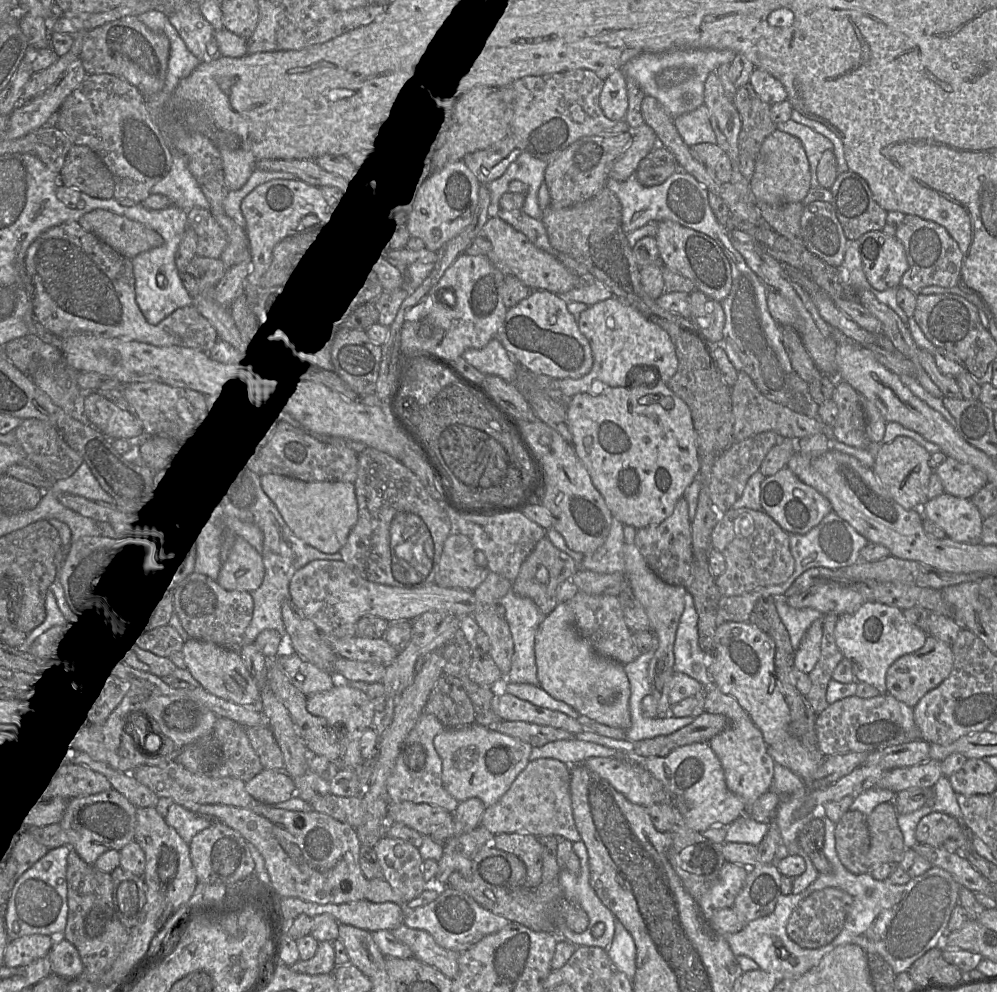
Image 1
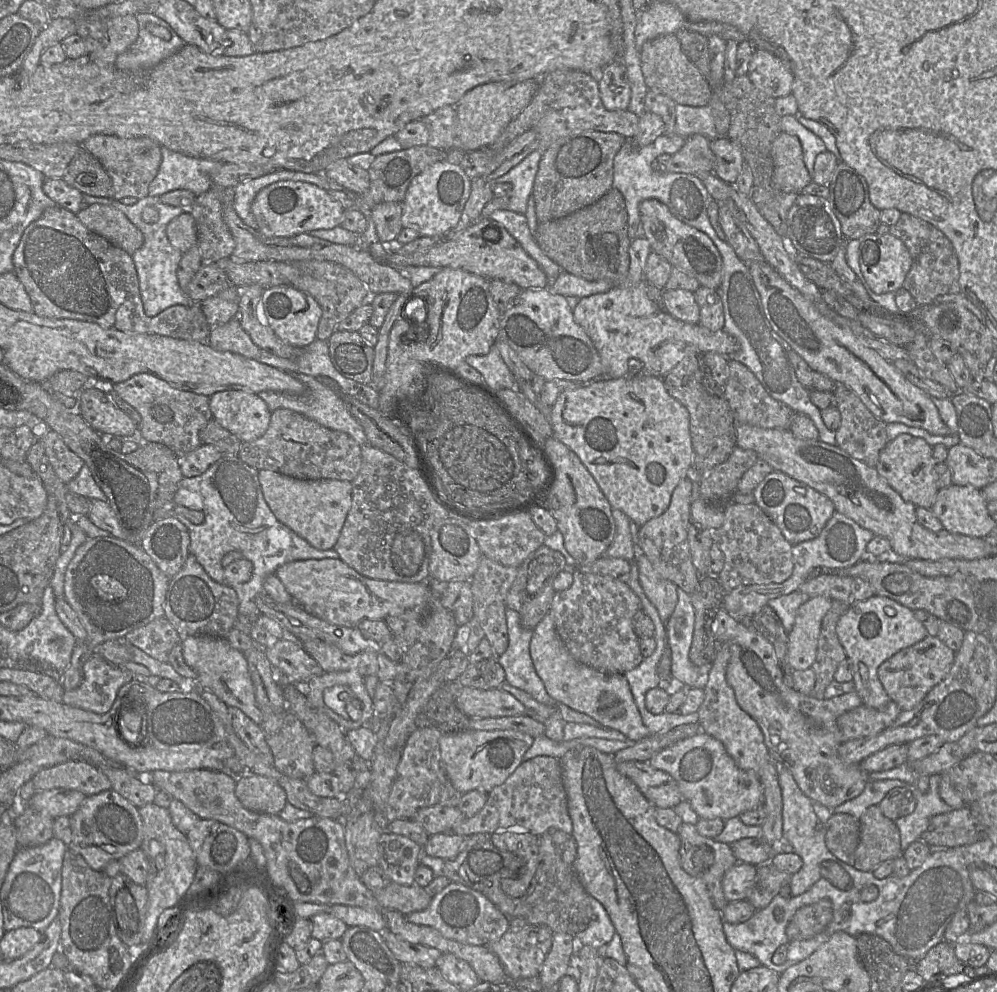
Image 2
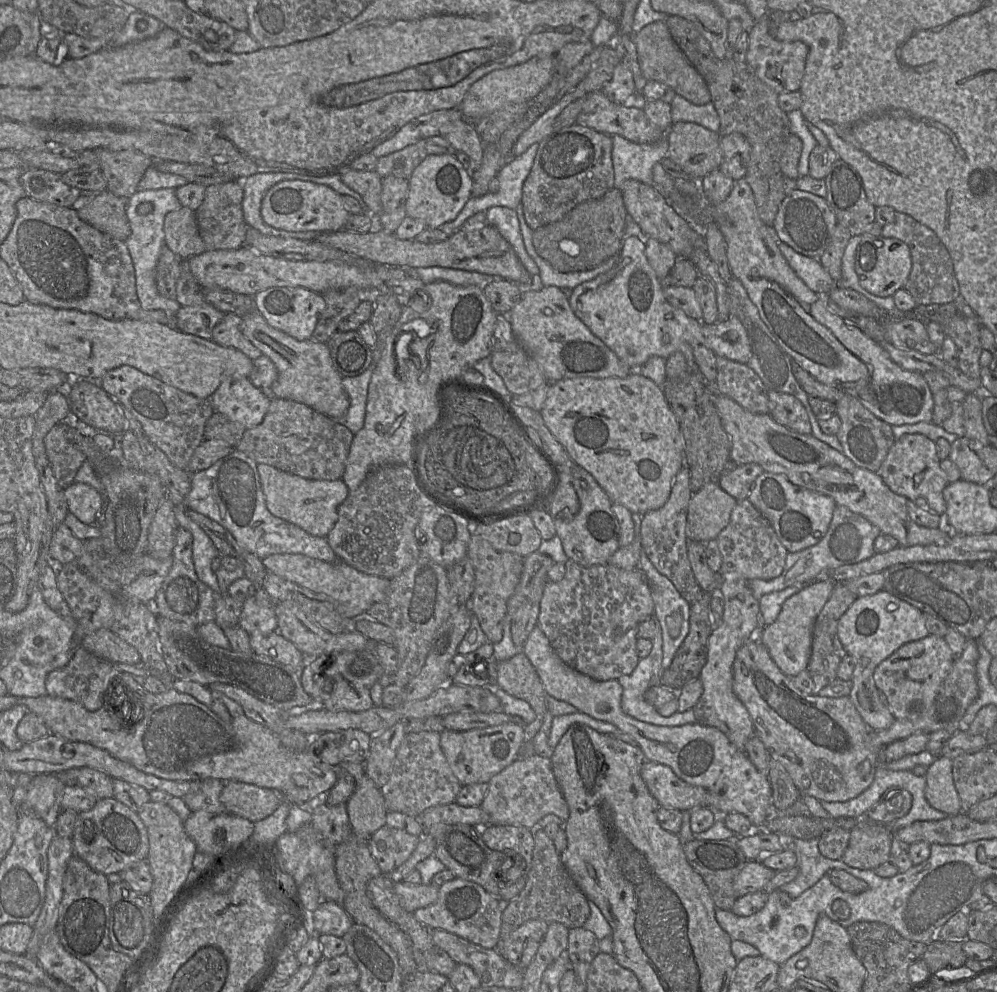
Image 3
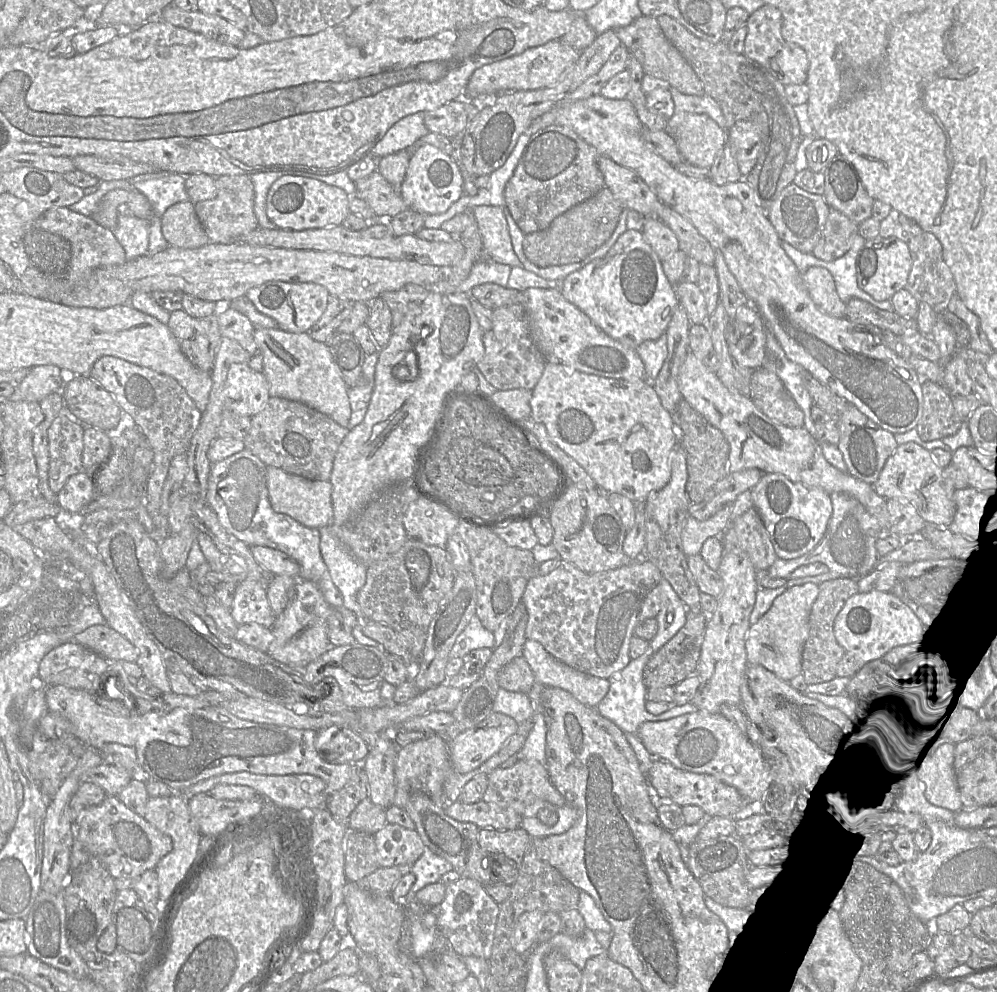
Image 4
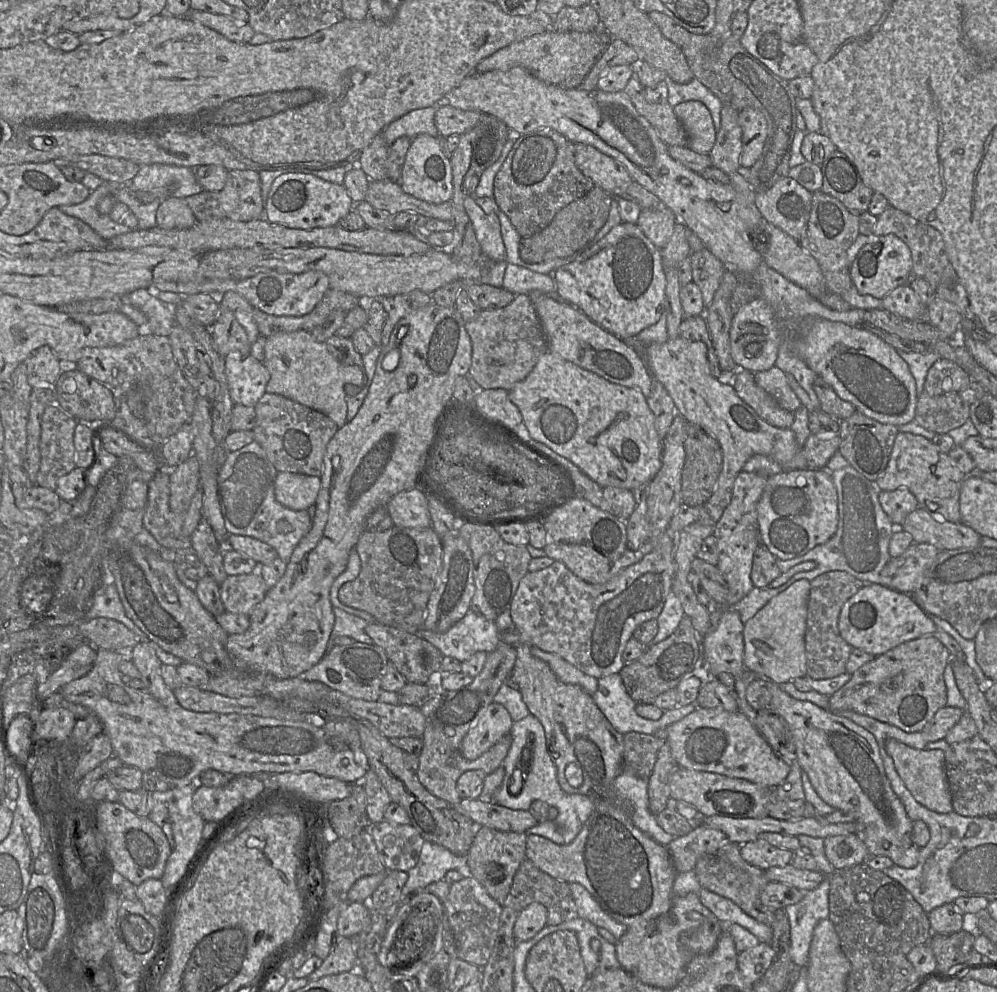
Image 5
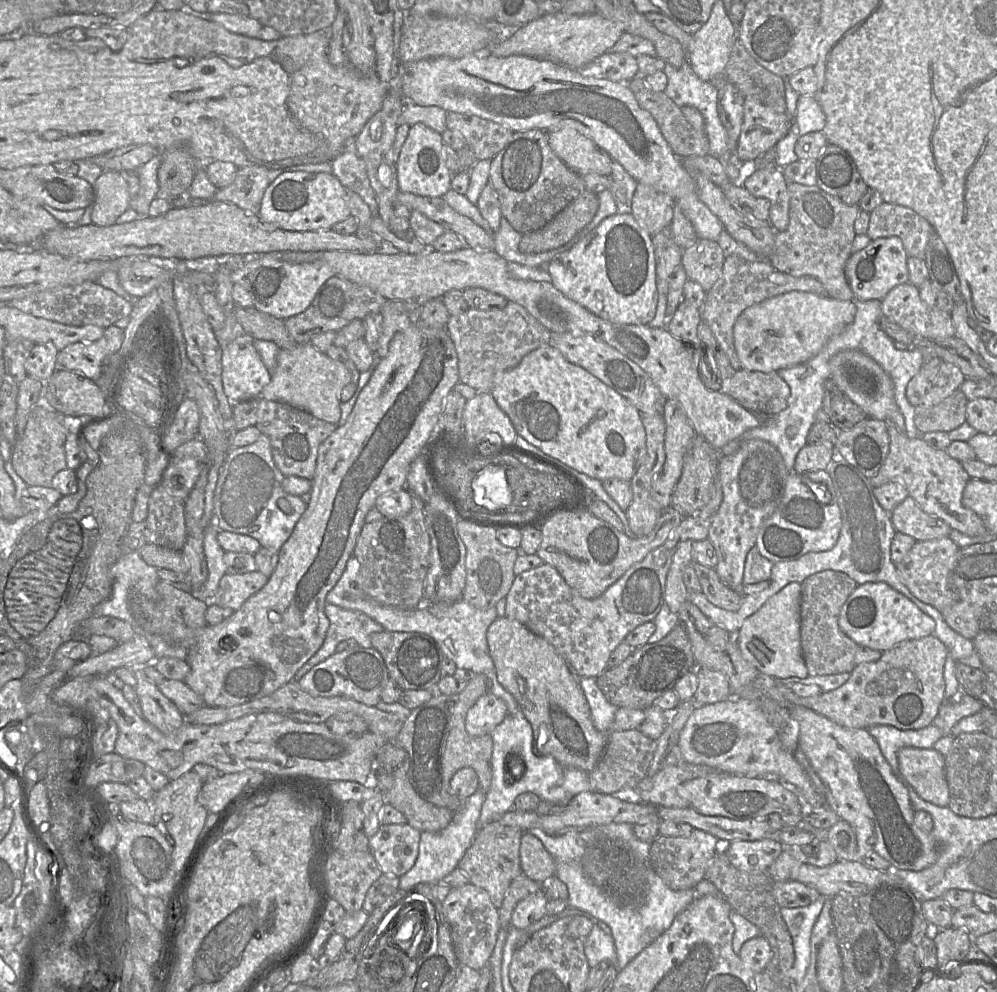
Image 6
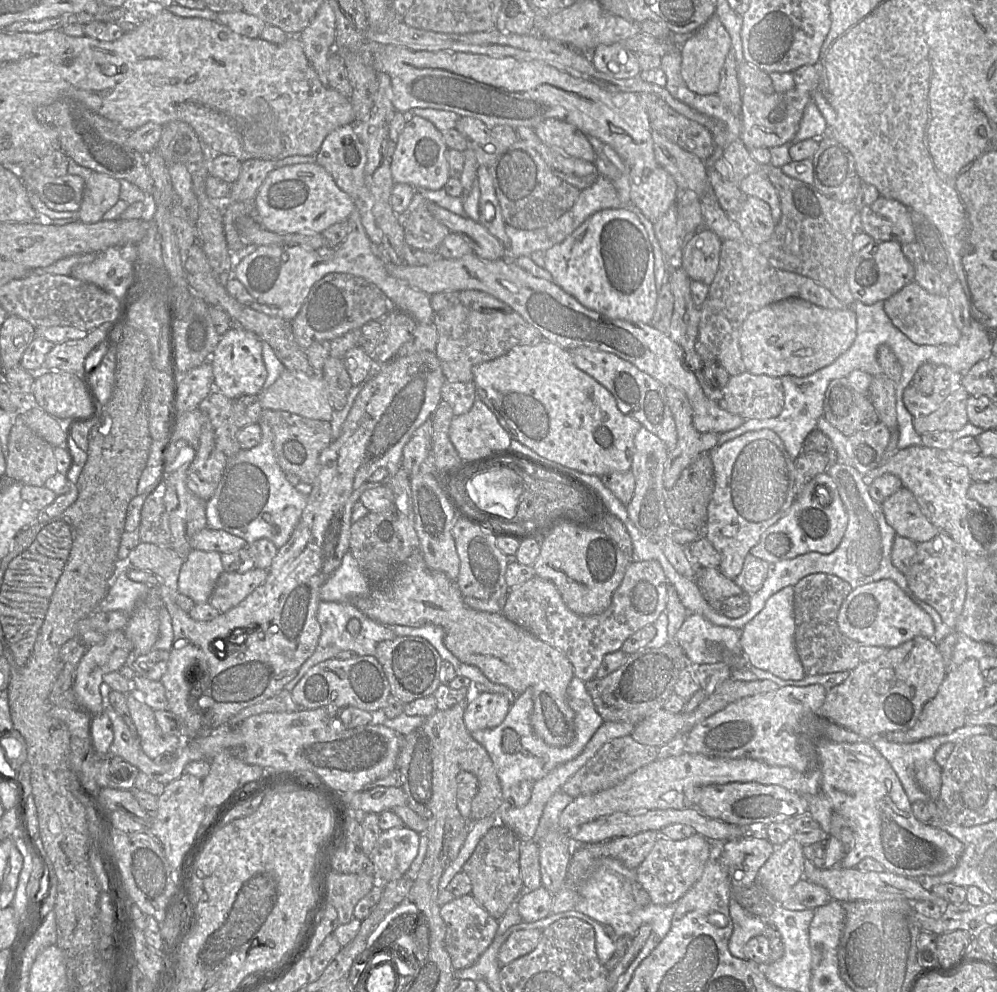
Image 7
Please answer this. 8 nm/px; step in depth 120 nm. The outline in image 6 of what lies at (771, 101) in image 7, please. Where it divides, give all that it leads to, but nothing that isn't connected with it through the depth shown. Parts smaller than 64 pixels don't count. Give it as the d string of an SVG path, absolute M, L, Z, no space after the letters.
M745 97L736 158L741 162L754 161L789 132L793 121L787 113L777 113L755 98Z

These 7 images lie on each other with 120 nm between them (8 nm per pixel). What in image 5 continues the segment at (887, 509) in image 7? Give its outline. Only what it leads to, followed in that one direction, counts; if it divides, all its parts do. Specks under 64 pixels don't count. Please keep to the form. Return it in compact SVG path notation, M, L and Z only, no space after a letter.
M918 507L897 527L910 534L913 543L928 543L939 551L980 546L981 536L963 523L939 519Z

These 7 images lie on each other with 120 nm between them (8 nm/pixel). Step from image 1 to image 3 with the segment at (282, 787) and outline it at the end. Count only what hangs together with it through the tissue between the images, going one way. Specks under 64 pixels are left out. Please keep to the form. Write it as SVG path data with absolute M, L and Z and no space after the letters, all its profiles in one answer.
M231 780L225 783L219 800L228 813L255 823L271 815L284 799L273 789Z

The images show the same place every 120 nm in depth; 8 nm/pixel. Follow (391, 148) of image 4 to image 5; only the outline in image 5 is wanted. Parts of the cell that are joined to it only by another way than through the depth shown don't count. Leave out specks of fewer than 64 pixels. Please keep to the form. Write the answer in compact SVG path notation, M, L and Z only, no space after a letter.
M435 106L415 109L396 119L383 131L385 142L391 146L402 136L413 139L421 134L437 138L440 133L434 122L436 110Z

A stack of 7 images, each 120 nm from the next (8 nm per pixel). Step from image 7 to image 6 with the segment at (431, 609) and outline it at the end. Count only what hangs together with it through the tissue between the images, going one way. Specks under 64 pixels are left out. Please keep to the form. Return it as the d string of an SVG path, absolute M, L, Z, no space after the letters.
M498 617L486 638L496 680L512 694L530 722L540 754L551 755L563 767L591 772L605 751L607 734L595 728L579 677L566 659L544 638L507 617Z

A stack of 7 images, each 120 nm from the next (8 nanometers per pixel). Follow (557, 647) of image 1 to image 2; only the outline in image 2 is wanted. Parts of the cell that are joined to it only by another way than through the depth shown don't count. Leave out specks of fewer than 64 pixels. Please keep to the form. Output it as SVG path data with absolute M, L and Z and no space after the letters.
M548 612L533 629L529 651L538 676L556 702L589 715L602 726L621 732L628 740L637 742L651 735L642 721L625 676L606 674L576 661L556 631L552 612Z

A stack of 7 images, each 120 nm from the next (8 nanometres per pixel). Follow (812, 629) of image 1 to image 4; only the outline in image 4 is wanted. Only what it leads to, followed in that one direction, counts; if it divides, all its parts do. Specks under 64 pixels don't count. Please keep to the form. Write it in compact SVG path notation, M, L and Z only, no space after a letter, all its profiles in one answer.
M806 583L789 588L774 600L769 611L750 627L746 640L748 665L761 665L786 682L802 674L802 654L809 636L809 618L818 594L818 585Z

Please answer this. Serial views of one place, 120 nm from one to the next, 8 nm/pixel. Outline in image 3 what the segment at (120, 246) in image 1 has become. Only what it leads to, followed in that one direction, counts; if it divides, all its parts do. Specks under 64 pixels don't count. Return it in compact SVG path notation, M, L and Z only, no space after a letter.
M107 189L77 213L83 221L101 232L125 242L131 233L126 214L126 199L128 198L119 197Z

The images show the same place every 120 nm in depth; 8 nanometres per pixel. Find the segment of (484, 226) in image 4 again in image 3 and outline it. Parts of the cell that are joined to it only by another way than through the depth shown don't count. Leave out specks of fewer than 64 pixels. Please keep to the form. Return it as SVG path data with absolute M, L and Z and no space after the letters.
M495 206L486 211L486 223L497 228L499 233L511 244L519 260L531 274L539 275L539 268L528 255L521 235L518 216L514 209Z

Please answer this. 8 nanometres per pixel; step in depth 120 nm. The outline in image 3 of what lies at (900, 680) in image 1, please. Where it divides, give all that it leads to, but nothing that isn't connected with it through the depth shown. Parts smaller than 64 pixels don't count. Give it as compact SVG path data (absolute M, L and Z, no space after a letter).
M929 634L908 642L883 660L873 679L895 719L915 720L933 705L953 666L953 654L943 637Z

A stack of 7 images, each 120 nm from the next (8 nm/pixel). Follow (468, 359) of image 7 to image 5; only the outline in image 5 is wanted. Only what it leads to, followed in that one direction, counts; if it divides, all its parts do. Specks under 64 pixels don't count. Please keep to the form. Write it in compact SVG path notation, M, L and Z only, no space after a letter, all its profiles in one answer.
M518 294L515 296L513 301L503 307L503 308L496 308L496 309L487 309L482 310L479 315L471 321L465 323L465 329L470 337L471 344L472 344L472 357L471 357L471 365L468 371L468 374L484 389L505 389L511 390L518 382L524 380L527 375L532 371L536 363L538 362L539 358L547 351L548 342L547 338L541 324L540 318L534 308L533 302L531 297L528 294Z

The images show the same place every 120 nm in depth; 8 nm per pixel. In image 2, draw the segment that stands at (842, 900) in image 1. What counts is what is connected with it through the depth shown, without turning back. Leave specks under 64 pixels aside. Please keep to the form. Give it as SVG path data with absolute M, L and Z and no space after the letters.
M827 899L799 908L786 927L790 940L807 940L825 930L833 919L833 904Z

